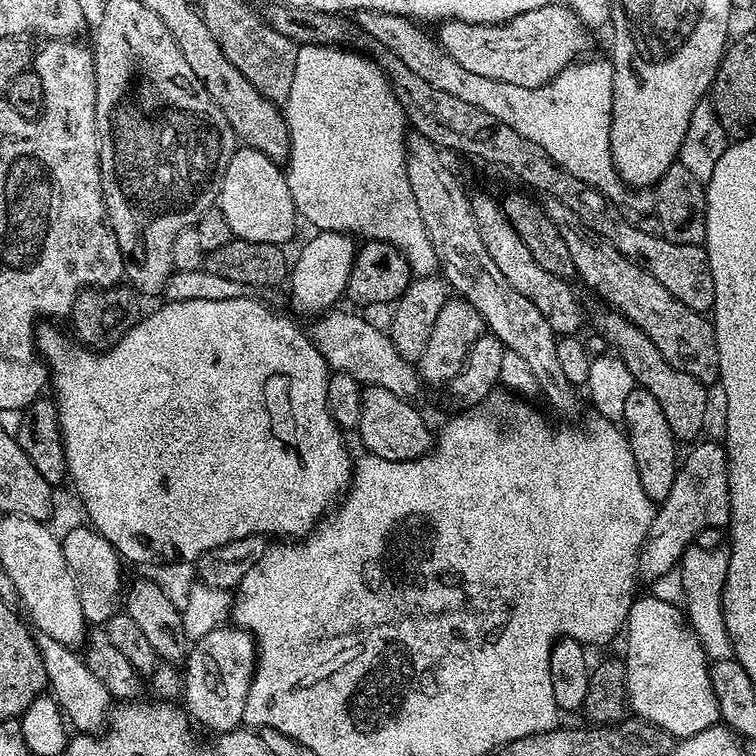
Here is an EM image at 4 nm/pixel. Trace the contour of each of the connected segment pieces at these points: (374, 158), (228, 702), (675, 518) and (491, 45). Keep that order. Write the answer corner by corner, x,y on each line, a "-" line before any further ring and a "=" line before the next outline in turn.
348,46
297,47
294,82
288,99
283,101
282,111
288,127
286,175
297,217
301,221
309,220
313,229
321,232
361,232
361,237
369,240
395,244
408,259
413,277
433,275
438,268
434,246
407,180
404,111
376,61
=
235,626
210,630
210,634
191,645
186,661
188,669
182,672
182,704
195,723
197,720
205,724
212,734
233,732
241,727
252,675
256,673
256,653
252,633
=
723,443
691,445
688,457
683,457
677,467
674,486
670,494
659,501
655,509
652,525
640,547
638,572
641,577
652,580
655,576
664,576
677,567
684,551
693,543
692,540
703,530
708,518
714,518
720,526
727,525
730,514
730,494
728,493
728,453
=
549,2
538,10
526,10
526,14
518,14
518,18
510,18
504,24
471,24
461,20
446,20
439,28
438,43
446,50
446,54
450,54
450,58
454,58
454,62
458,62
473,74
482,74
482,78
510,82
510,86
542,86
577,58
583,57
588,48
589,29
580,20
579,15
562,2

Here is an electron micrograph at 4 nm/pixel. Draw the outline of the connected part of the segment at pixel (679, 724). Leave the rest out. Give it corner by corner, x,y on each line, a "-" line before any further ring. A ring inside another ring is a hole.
637,595
632,603
628,605
628,622
626,625
626,636
628,632
628,656
623,657
624,669
628,675
628,702
631,711
641,720
649,720
654,726
669,732
673,738
683,738
693,736
707,728
717,727
720,720
720,711
718,710
718,698
714,698
714,686
710,686
710,674
708,673
710,661
705,656
698,638
694,634
689,617
683,611
679,612
668,600
663,600
660,596
640,596

